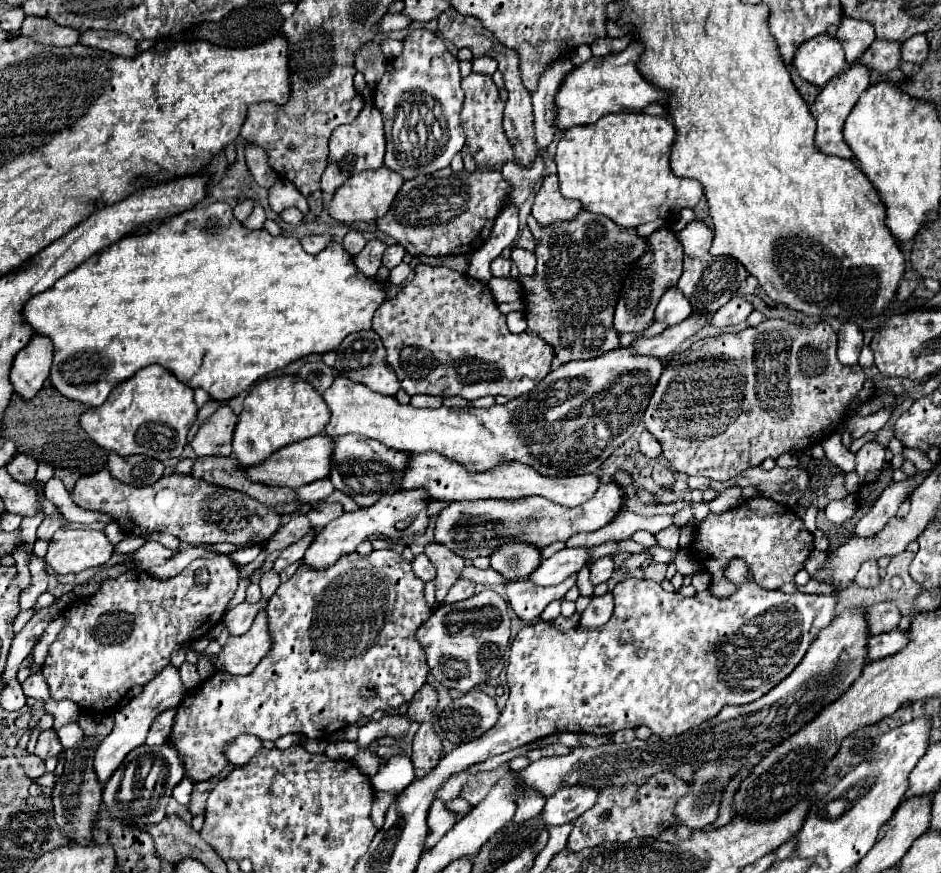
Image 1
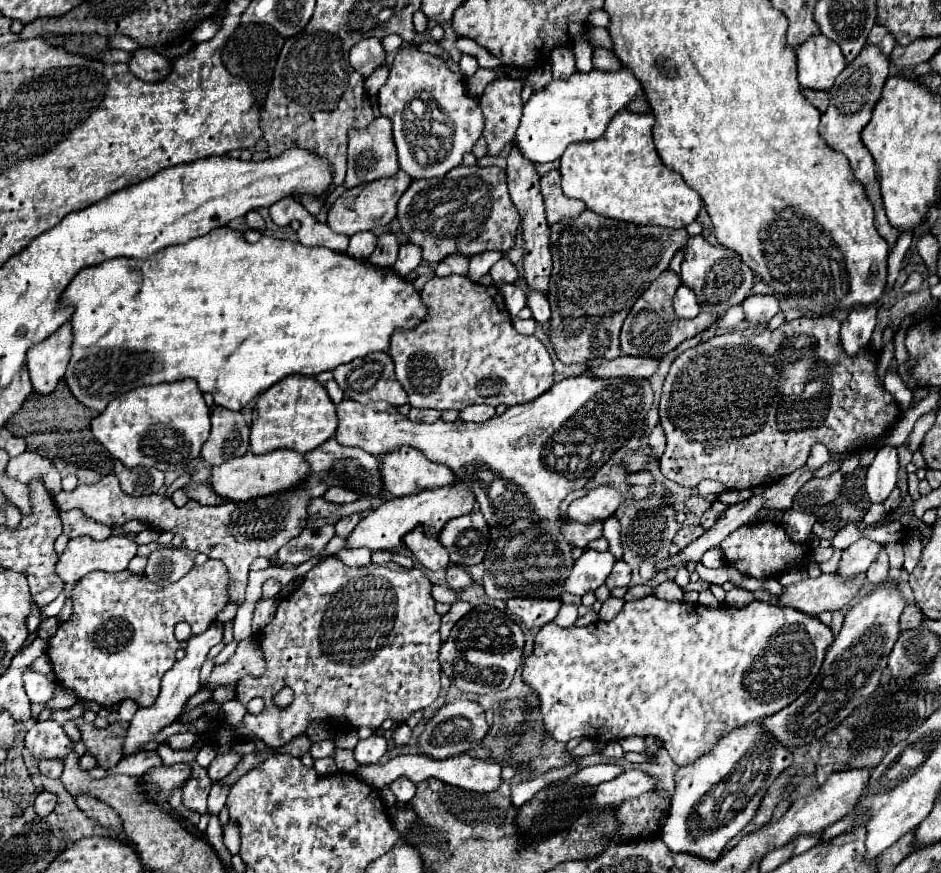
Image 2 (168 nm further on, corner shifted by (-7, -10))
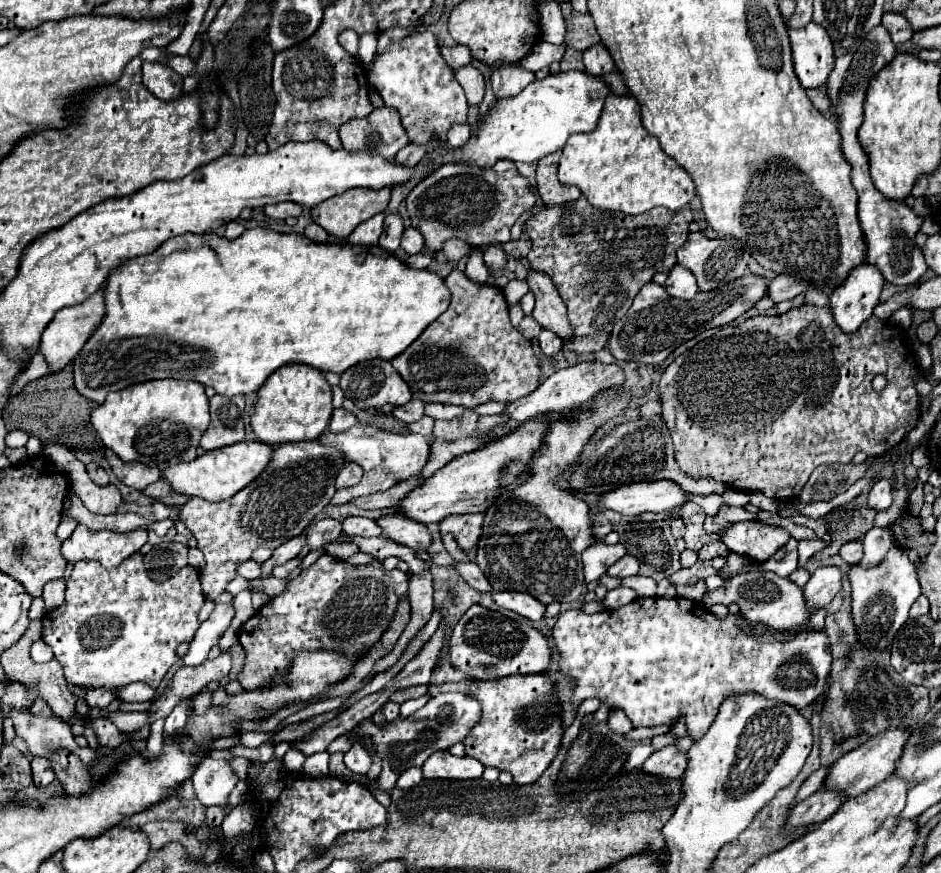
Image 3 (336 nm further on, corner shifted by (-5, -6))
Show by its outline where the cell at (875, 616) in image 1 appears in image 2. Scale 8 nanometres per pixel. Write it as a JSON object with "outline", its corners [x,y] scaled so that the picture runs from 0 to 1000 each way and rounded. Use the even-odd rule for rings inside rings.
{"outline":[[[963,695],[956,704],[956,721],[963,723],[963,721],[973,721],[980,711],[980,702],[973,698],[973,695]]]}

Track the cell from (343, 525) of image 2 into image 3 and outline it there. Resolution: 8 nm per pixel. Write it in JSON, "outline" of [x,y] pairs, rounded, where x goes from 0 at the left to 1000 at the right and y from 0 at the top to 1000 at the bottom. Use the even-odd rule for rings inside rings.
{"outline":[[[370,592],[363,597],[368,613],[383,613],[383,615],[404,615],[406,606],[389,592]]]}

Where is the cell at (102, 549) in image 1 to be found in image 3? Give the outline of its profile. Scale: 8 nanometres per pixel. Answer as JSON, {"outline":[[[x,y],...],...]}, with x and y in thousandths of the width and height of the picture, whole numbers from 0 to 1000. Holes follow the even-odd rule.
{"outline":[[[83,601],[79,611],[66,622],[66,636],[72,645],[83,645],[87,640],[100,640],[111,649],[125,649],[134,638],[149,631],[157,620],[157,606],[147,606],[138,611],[125,608],[98,608]]]}

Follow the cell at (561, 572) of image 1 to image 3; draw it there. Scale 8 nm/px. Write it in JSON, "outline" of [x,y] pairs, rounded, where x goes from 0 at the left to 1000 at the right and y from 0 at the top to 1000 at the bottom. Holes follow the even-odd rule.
{"outline":[[[635,622],[625,627],[618,633],[618,643],[621,643],[621,661],[623,666],[633,666],[638,663],[644,652],[648,647],[652,647],[659,638],[665,636],[665,624],[663,622],[655,622],[655,624],[644,624],[644,622]]]}

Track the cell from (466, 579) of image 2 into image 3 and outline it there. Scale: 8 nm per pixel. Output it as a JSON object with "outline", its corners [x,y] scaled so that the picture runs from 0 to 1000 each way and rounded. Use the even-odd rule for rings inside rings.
{"outline":[[[486,644],[482,651],[495,663],[495,668],[506,675],[508,679],[523,679],[523,670],[521,666],[514,661],[514,656],[510,654],[510,649],[504,644]]]}

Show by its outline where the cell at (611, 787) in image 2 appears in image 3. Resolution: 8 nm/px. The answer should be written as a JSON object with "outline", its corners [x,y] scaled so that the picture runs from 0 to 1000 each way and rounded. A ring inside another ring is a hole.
{"outline":[[[718,853],[704,856],[701,860],[695,860],[691,869],[682,876],[687,885],[701,888],[701,890],[725,890],[729,881],[729,863],[723,860]]]}

